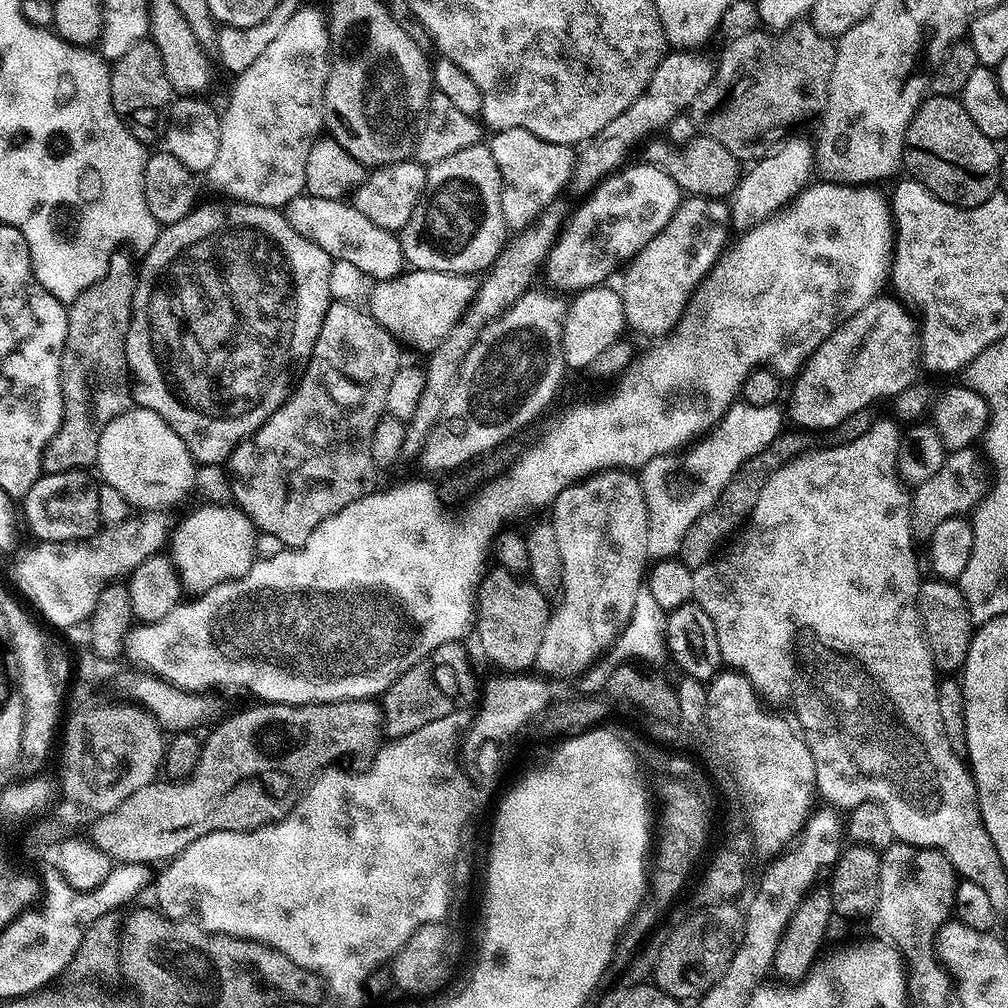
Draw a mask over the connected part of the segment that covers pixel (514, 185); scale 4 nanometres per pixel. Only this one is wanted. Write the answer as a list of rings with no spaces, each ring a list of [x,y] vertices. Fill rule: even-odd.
[[[502,130],[491,137],[490,147],[500,171],[502,218],[513,233],[523,233],[539,217],[547,204],[564,186],[569,185],[574,152],[569,145],[546,142],[530,130]]]

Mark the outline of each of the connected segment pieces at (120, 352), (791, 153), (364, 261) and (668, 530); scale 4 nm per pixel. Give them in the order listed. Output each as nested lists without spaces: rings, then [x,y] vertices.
[[[116,251],[103,278],[82,290],[82,294],[67,305],[68,340],[64,344],[60,375],[64,413],[54,438],[50,438],[42,454],[42,469],[50,475],[91,469],[98,458],[98,438],[102,438],[102,430],[106,430],[108,423],[133,403],[126,334],[132,317],[138,272],[134,264],[132,268],[133,257],[125,252]]]
[[[788,138],[775,150],[768,153],[761,160],[755,161],[752,168],[741,175],[738,186],[732,192],[731,223],[737,224],[740,230],[752,228],[767,220],[769,216],[782,208],[787,208],[805,188],[809,187],[814,176],[814,144],[811,139],[792,140]]]
[[[301,194],[287,204],[286,215],[290,226],[294,226],[302,238],[322,246],[333,261],[341,259],[358,266],[373,281],[389,280],[405,271],[406,261],[399,235],[382,230],[382,226],[374,226],[374,222],[351,202]]]
[[[734,402],[724,411],[724,417],[683,453],[684,460],[673,459],[671,455],[655,456],[639,469],[638,479],[648,515],[646,546],[653,561],[675,557],[686,530],[690,530],[706,510],[716,505],[722,490],[732,481],[737,470],[766,450],[766,446],[780,435],[786,416],[778,409],[776,404],[750,406]]]

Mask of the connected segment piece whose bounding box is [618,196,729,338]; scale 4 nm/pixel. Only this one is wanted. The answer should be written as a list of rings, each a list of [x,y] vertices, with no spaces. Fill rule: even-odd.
[[[702,196],[681,199],[674,218],[642,246],[637,256],[627,261],[623,269],[624,281],[618,284],[618,291],[622,298],[624,323],[631,331],[633,328],[644,336],[664,338],[683,318],[692,293],[711,272],[729,243],[729,225],[719,224],[708,213],[711,208],[714,208],[713,201]]]

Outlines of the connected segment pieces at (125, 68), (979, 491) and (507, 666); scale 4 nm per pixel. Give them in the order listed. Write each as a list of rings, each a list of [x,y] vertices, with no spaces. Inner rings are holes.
[[[151,38],[134,42],[130,50],[111,61],[110,67],[110,98],[118,118],[122,118],[134,138],[141,140],[145,146],[151,145],[155,136],[157,139],[162,128],[162,117],[174,99],[170,78],[166,78],[166,66],[162,66],[162,54],[158,54],[158,46],[154,46]]]
[[[963,448],[957,452],[948,452],[942,466],[934,478],[926,478],[926,482],[915,485],[912,498],[912,535],[917,541],[927,541],[932,529],[938,522],[946,522],[946,518],[964,516],[971,513],[976,505],[984,499],[988,488],[986,470],[980,466],[981,457],[975,456],[972,448]],[[980,459],[980,460],[979,460]]]
[[[493,567],[480,582],[480,590],[476,594],[476,614],[474,617],[474,636],[480,639],[480,648],[484,656],[508,674],[524,674],[535,665],[538,649],[542,646],[542,634],[548,629],[550,601],[527,579],[507,568]]]

